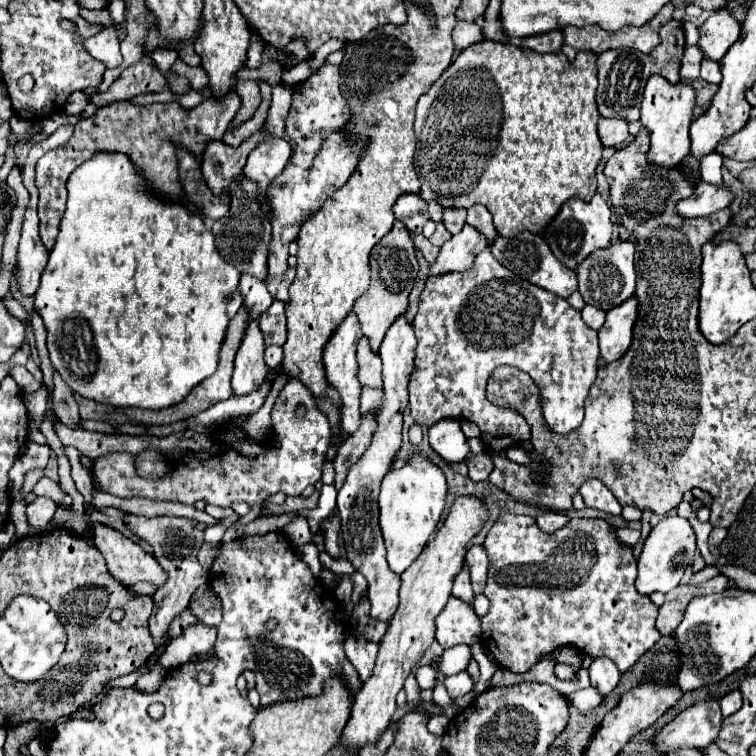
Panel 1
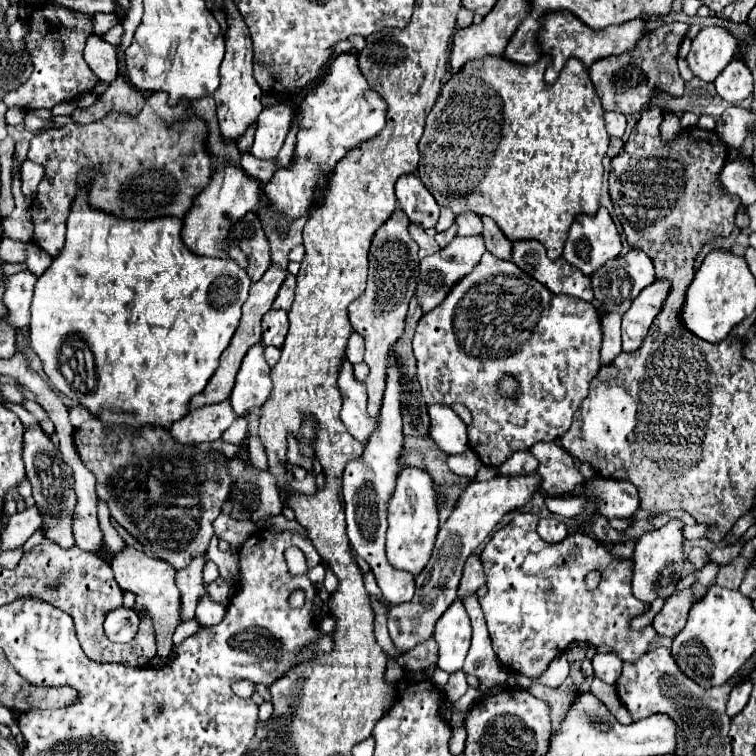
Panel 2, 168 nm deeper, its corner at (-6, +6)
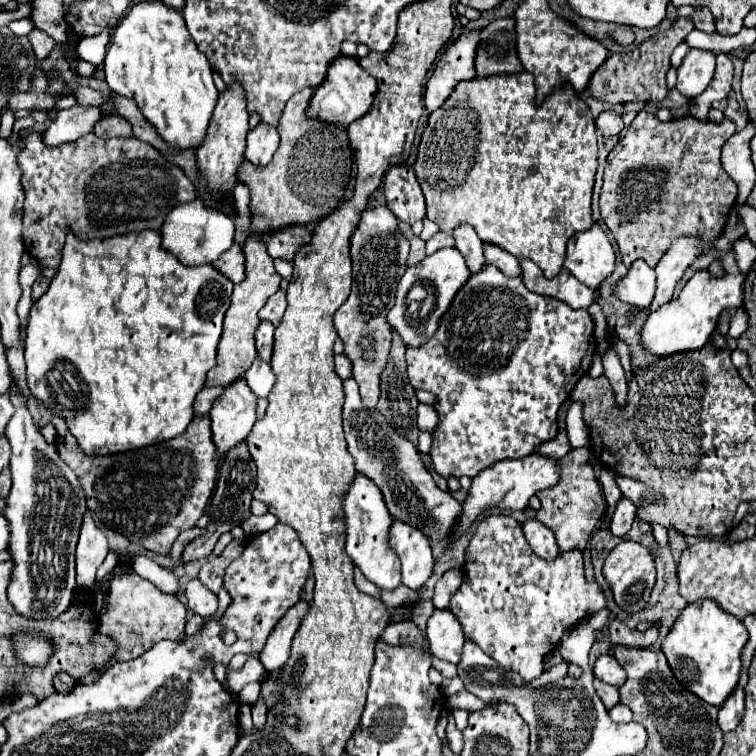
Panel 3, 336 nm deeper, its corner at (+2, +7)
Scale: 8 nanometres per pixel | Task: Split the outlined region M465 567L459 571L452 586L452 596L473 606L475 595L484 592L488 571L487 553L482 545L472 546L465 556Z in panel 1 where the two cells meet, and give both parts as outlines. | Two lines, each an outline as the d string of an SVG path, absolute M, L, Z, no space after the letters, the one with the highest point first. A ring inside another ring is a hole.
M482 545L472 546L466 552L465 566L472 584L473 592L478 595L484 592L488 571L487 553Z
M466 566L459 571L459 575L455 577L454 584L452 586L452 596L455 599L462 600L467 603L468 606L473 606L475 593L472 589L470 577L468 577L468 569Z

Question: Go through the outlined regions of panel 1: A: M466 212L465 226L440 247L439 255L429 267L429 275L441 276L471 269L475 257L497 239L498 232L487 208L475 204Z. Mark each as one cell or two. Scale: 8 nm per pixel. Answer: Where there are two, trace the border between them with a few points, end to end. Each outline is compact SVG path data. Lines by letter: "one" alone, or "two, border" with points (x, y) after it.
A: two, border (466, 223), (470, 224), (483, 237), (488, 246)

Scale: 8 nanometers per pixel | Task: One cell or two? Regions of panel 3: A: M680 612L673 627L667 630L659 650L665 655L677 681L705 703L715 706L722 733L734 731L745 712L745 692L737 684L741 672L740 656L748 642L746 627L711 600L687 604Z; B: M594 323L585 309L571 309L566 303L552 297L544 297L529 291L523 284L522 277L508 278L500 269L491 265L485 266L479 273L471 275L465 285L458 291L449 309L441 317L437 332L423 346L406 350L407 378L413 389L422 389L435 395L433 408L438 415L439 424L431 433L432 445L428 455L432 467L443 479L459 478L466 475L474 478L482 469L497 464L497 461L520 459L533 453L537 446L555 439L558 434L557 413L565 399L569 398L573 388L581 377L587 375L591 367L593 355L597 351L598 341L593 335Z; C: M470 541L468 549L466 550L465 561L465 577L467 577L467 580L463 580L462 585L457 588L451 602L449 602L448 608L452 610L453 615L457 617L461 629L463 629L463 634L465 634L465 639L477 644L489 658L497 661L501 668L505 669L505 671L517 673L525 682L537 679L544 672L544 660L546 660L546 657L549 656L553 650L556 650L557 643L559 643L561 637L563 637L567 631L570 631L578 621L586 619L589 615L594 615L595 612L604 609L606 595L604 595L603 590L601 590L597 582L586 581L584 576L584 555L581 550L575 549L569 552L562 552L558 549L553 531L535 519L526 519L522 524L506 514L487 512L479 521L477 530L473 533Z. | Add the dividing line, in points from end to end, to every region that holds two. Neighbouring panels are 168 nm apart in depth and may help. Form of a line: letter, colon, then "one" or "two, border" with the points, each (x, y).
A: two, border (737, 686), (725, 699), (720, 710)
B: one
C: two, border (522, 524), (524, 538), (537, 555), (546, 560), (552, 560), (562, 552)

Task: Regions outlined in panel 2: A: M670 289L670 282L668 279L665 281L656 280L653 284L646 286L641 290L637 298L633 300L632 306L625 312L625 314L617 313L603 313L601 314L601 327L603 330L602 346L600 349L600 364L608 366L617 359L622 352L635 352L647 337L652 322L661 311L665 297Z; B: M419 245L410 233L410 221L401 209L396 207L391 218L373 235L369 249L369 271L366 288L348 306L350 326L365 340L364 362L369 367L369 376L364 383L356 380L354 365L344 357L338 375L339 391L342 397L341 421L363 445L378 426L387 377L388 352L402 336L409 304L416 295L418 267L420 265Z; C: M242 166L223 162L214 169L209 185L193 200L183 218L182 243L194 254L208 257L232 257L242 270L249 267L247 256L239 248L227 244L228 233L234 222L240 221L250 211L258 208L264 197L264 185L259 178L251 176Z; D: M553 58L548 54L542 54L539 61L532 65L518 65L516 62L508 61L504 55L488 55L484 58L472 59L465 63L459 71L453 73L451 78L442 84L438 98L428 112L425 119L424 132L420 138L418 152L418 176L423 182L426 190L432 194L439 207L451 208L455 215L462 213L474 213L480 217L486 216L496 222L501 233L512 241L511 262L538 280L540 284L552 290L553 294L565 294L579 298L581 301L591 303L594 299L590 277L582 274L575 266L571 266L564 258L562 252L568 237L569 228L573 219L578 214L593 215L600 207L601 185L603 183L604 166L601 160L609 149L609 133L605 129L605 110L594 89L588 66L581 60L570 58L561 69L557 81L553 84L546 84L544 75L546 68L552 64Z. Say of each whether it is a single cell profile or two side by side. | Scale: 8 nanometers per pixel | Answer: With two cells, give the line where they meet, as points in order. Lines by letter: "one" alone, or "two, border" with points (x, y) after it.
A: two, border (622, 315), (621, 333), (622, 351)
B: two, border (364, 383), (367, 395), (366, 412), (370, 416), (377, 417)
C: one
D: two, border (512, 241), (514, 239), (536, 239), (544, 245), (546, 254), (550, 258), (561, 257)

